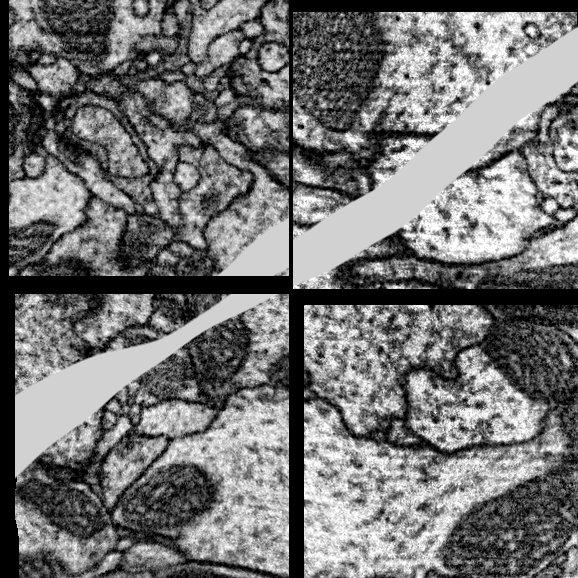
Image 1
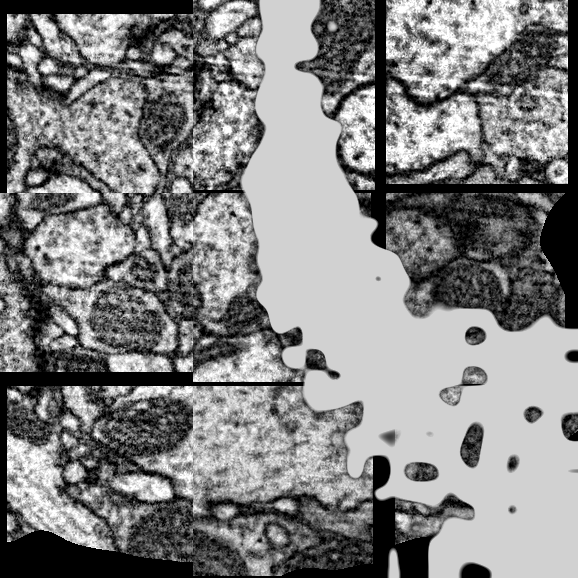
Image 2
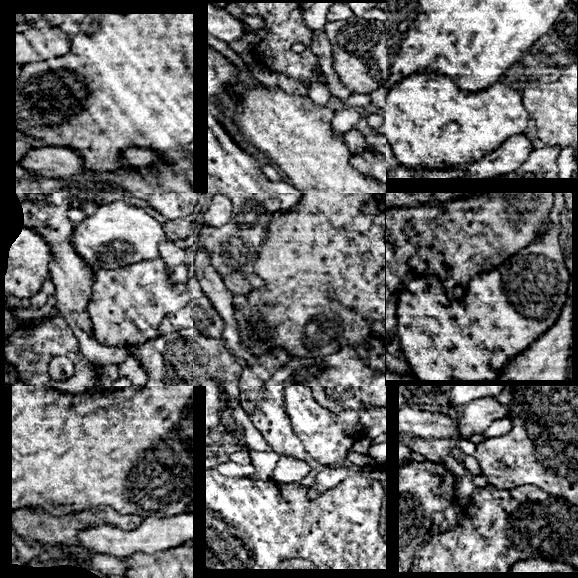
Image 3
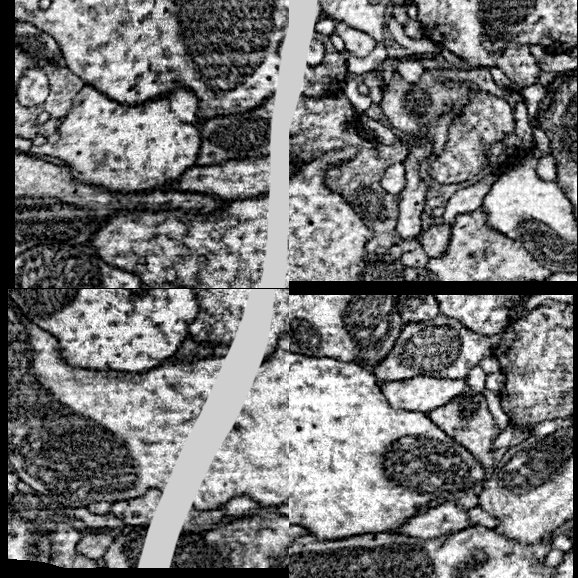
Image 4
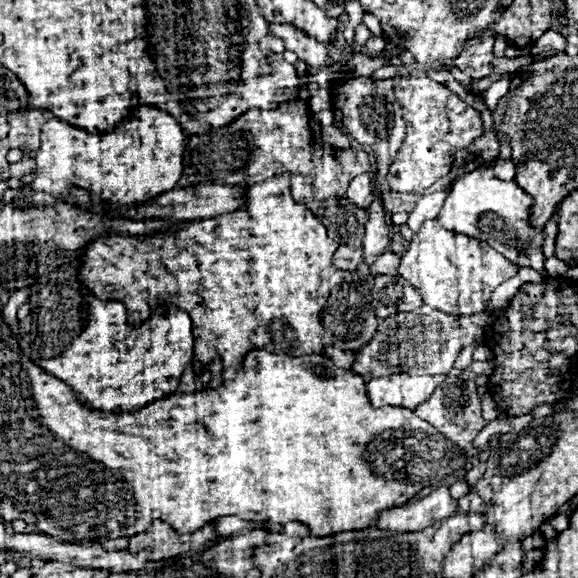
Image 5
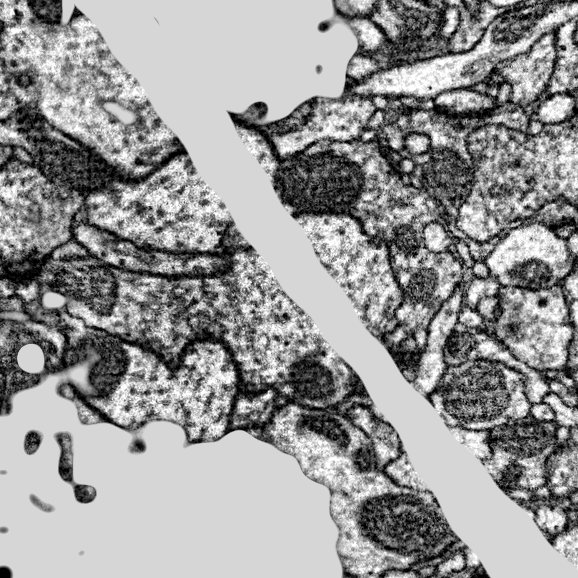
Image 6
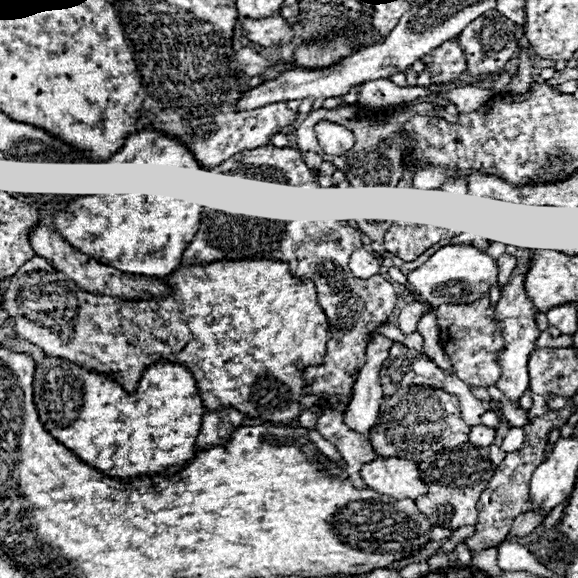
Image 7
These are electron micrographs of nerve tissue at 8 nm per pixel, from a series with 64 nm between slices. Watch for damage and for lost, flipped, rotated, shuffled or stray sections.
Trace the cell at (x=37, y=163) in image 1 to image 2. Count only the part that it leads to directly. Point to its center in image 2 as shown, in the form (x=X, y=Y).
(x=35, y=177)

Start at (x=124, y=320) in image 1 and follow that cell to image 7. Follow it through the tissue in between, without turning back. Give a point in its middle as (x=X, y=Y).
(x=469, y=336)

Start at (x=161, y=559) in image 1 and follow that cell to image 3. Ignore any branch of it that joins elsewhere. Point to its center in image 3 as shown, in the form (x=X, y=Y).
(x=57, y=162)

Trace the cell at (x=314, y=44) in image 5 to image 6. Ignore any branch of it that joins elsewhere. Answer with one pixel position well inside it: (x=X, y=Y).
(x=357, y=67)

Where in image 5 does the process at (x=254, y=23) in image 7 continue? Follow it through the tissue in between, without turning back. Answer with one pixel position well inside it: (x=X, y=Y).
(x=291, y=7)

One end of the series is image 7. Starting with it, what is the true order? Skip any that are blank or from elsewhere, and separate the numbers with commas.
7, 6, 3, 2, 5, 4, 1

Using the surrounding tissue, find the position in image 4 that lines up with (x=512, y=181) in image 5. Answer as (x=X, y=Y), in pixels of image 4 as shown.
(x=549, y=183)

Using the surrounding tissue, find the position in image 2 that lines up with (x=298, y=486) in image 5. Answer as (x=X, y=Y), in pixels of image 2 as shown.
(x=226, y=471)

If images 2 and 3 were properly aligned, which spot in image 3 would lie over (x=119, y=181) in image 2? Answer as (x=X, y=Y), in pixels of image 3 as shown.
(x=162, y=204)

